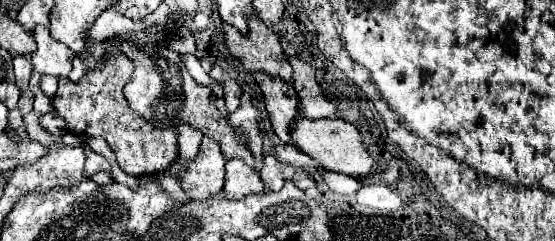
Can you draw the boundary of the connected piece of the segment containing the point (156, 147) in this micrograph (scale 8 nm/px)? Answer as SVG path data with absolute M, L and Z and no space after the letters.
M113 38L113 44L105 46L103 60L85 72L79 82L71 82L69 78L59 80L57 94L53 96L55 112L65 120L65 130L77 136L93 136L109 142L113 152L117 154L119 166L131 176L153 176L165 172L175 156L177 156L177 130L175 128L157 128L155 124L141 118L137 112L125 104L123 88L133 76L133 60L121 52L123 38Z

